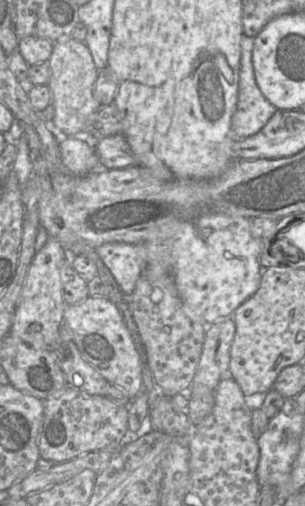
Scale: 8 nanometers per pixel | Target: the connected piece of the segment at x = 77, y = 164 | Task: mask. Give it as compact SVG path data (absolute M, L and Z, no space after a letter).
M73 136L61 137L59 148L62 163L71 174L84 176L101 166L95 146L82 139Z

